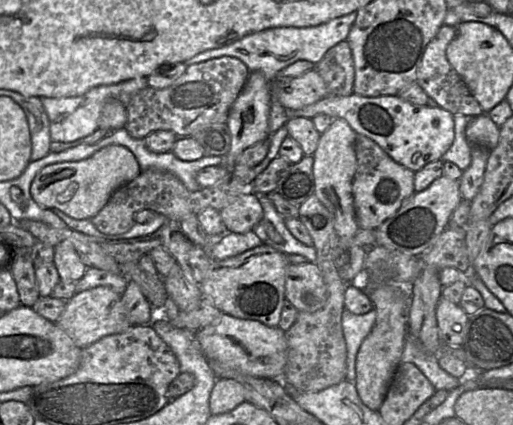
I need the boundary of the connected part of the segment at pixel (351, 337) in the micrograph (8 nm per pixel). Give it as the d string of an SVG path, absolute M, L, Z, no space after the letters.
M344 308L342 327L347 347L346 379L356 386L356 359L362 342L370 334L377 318L376 310L367 314L353 314Z

